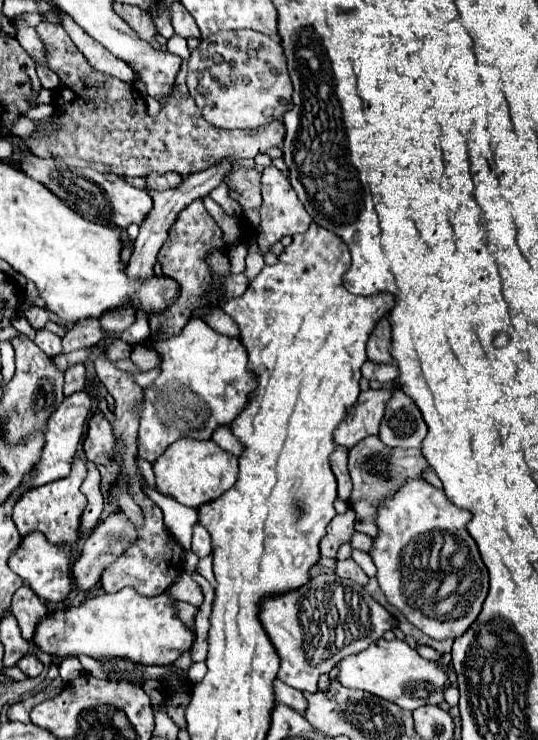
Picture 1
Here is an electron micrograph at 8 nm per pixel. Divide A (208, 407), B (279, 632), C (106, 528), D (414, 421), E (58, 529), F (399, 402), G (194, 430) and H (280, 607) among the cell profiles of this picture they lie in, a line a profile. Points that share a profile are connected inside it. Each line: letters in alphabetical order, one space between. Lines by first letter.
A G
B H
C
D F
E

